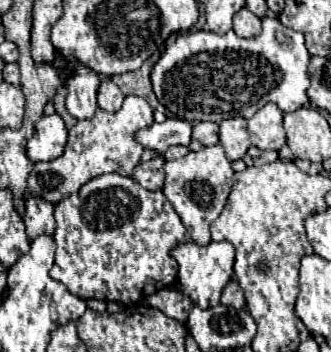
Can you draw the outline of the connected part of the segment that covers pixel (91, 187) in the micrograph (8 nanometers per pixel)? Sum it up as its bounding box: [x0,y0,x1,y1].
[50,173,190,305]

